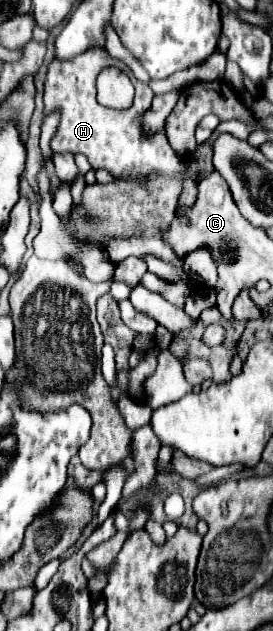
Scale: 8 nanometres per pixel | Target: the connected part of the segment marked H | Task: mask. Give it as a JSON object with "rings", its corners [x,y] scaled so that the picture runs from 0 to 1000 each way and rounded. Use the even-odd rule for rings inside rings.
{"rings":[[[322,78],[322,84],[293,84],[271,94],[249,97],[190,97],[176,106],[176,119],[161,128],[161,185],[183,179],[212,176],[220,179],[220,195],[205,201],[205,211],[183,223],[190,239],[264,239],[264,242],[300,242],[322,249],[330,261],[344,268],[396,268],[418,274],[432,284],[462,287],[542,287],[557,274],[593,274],[593,277],[674,277],[674,300],[652,315],[652,328],[689,328],[718,319],[718,293],[703,281],[689,281],[696,258],[681,249],[659,249],[630,230],[615,230],[615,220],[601,211],[579,211],[549,217],[542,223],[513,223],[513,198],[505,185],[513,179],[557,163],[557,141],[505,128],[491,116],[476,113],[469,103],[454,103],[440,94],[403,90],[388,78]],[[381,106],[432,106],[469,116],[484,135],[498,138],[498,154],[484,170],[469,173],[403,173],[381,170],[352,160],[352,122]]]}

